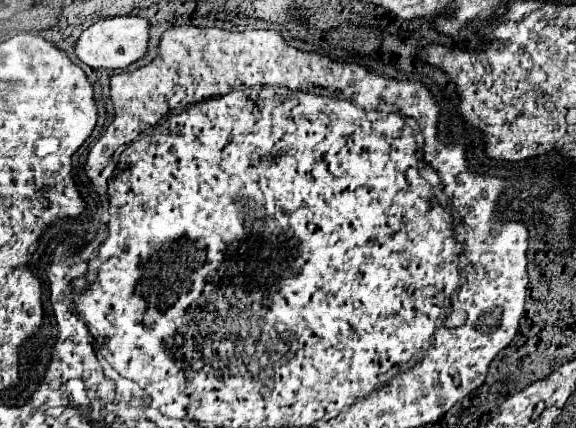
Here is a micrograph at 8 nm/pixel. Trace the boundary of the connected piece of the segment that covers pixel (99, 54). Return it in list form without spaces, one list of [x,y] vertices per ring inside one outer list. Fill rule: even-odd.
[[[118,16],[118,18],[104,18],[86,28],[74,44],[76,56],[88,64],[90,68],[108,68],[120,70],[130,66],[132,62],[140,60],[146,54],[148,42],[148,22],[136,16]]]

